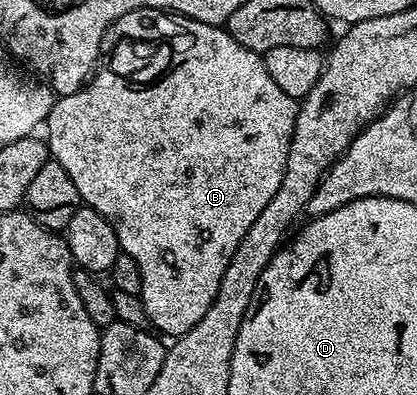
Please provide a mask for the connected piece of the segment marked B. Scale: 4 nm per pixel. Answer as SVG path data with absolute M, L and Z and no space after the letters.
M190 20L188 31L190 37L184 42L184 55L174 70L167 71L158 78L156 87L144 87L140 91L130 93L130 89L126 89L126 85L118 81L118 77L99 68L78 91L67 97L58 97L44 122L44 137L50 146L50 156L60 163L60 167L64 167L64 171L68 171L72 183L76 183L76 191L80 191L82 196L82 205L100 211L100 215L104 215L104 219L108 219L108 223L112 223L116 231L119 250L136 259L136 267L140 267L142 280L142 303L149 317L149 324L159 334L187 333L216 299L216 291L220 287L224 267L228 267L228 259L232 259L232 251L236 251L248 227L256 223L256 215L264 211L268 199L276 195L276 187L280 187L280 179L286 170L290 150L290 136L298 114L295 98L276 87L272 75L268 75L265 60L248 47L236 43L236 39L232 39L232 35L226 32L223 26Z

